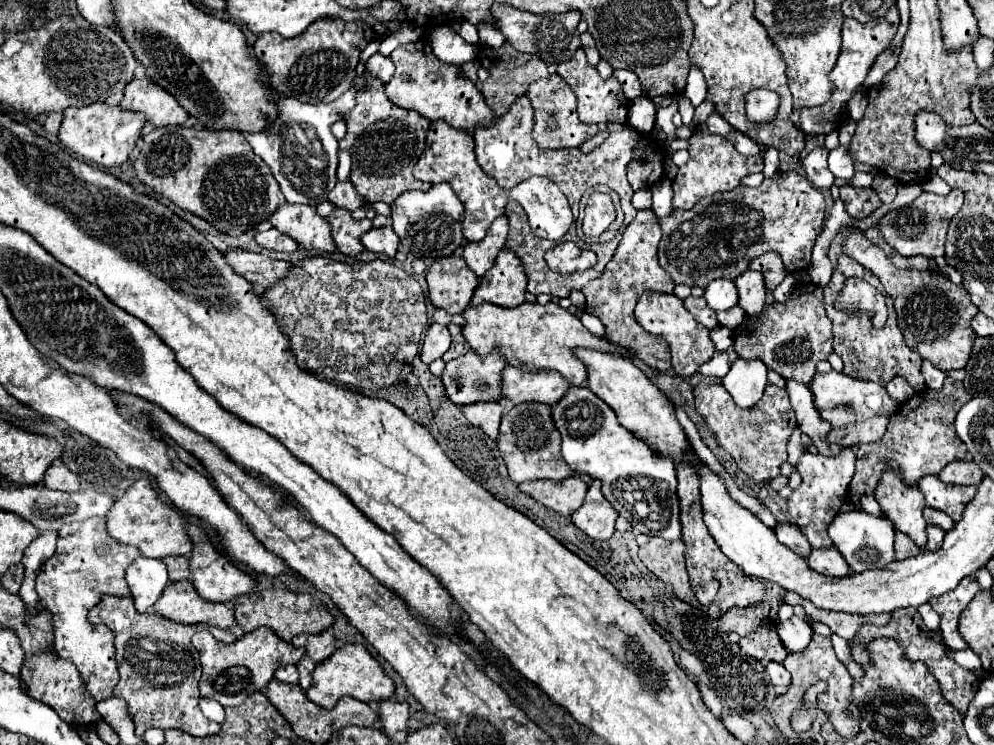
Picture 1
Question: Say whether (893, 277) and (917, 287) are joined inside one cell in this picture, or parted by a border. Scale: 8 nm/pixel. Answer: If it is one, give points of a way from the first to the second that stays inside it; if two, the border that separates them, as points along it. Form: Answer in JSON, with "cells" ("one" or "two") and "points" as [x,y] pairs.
{"cells":"one","points":[[902,292]]}

